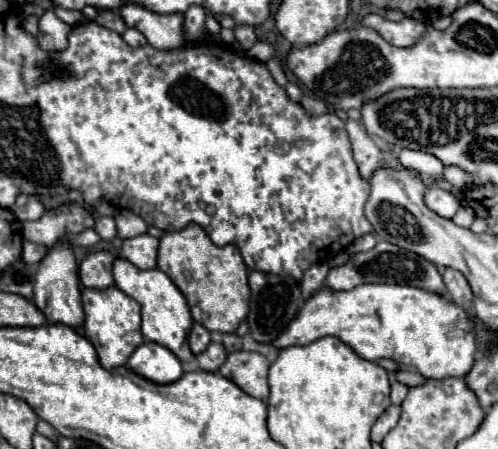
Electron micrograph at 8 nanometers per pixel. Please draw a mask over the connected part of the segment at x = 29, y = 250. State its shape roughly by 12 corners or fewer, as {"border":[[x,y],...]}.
{"border":[[24,240],[21,259],[26,264],[39,263],[49,248]]}

